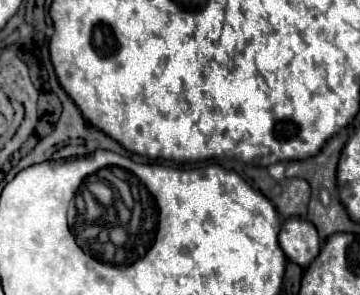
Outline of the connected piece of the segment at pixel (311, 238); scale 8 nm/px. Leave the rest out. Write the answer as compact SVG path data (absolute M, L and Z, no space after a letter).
M297 217L283 221L279 243L287 259L297 263L299 267L307 267L317 257L321 247L321 241L313 223Z

